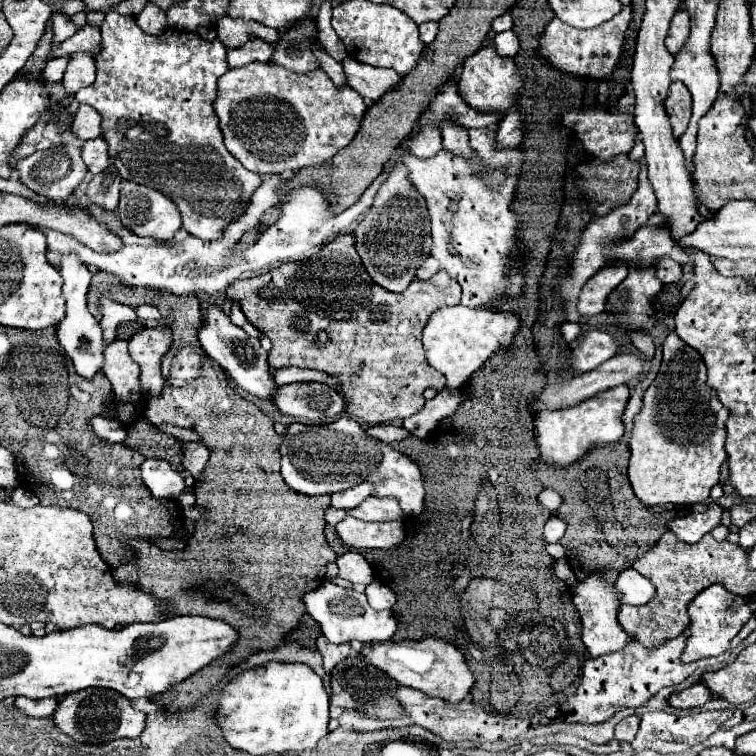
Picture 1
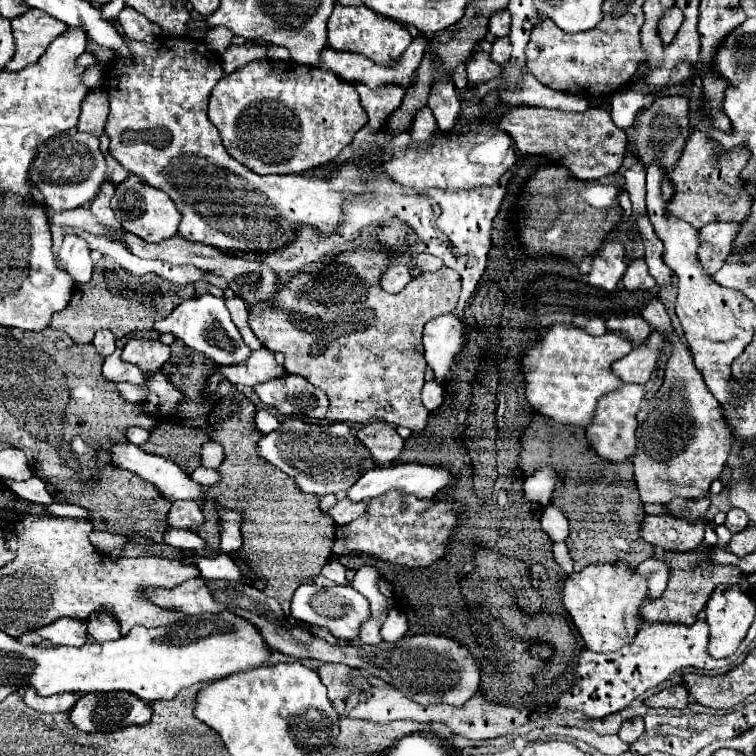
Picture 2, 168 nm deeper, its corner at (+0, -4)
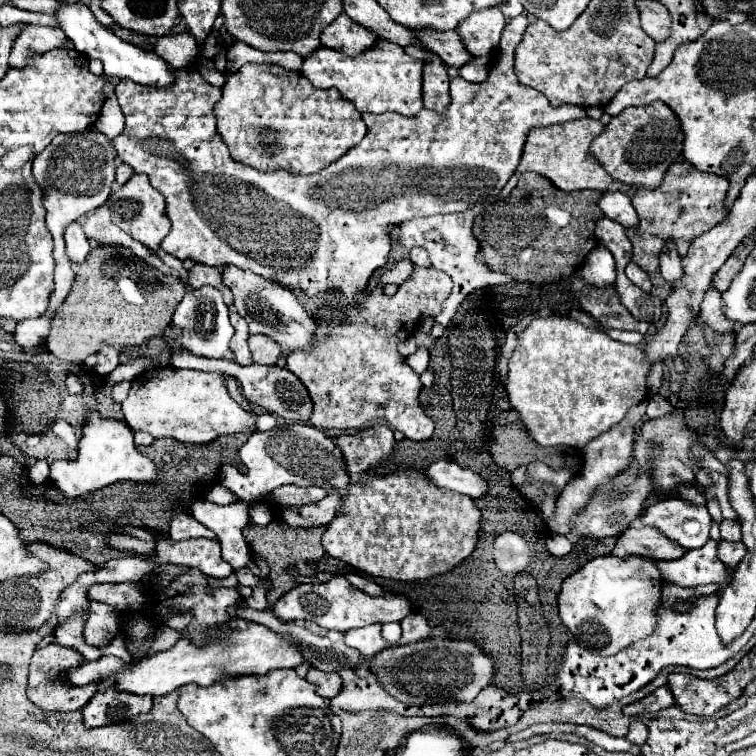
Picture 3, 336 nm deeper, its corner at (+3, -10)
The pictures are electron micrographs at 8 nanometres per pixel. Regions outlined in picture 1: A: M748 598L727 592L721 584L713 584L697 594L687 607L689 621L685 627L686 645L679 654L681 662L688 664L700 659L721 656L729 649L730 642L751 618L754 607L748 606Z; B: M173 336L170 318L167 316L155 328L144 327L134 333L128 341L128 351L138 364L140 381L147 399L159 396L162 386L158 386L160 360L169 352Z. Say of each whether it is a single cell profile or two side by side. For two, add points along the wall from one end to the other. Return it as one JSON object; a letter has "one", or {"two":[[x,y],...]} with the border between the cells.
{"A":"one","B":"one"}

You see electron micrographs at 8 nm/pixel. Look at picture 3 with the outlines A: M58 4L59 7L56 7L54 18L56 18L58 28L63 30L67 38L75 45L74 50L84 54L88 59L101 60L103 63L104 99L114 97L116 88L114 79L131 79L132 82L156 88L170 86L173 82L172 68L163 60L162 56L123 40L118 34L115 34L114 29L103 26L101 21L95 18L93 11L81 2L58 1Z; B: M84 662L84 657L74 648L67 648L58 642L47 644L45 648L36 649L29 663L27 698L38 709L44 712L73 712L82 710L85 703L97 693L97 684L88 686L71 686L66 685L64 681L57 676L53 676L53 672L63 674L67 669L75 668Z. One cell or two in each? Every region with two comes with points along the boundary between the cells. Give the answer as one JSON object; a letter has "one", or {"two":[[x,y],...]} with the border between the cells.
{"A":"one","B":"one"}

